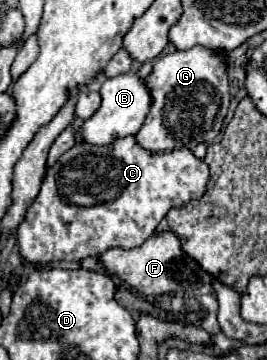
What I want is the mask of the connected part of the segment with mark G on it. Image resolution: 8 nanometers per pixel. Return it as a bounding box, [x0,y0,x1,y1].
[134,45,230,155]

